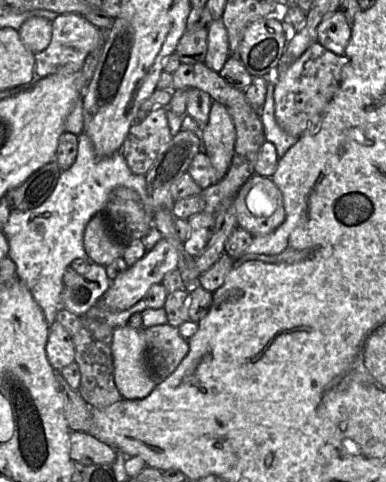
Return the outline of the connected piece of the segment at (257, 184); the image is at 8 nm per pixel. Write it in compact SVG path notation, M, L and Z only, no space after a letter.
M253 174L234 196L237 225L254 237L272 233L285 219L283 197L271 177Z

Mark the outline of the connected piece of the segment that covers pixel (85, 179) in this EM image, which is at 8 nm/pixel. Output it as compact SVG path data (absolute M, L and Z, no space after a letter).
M83 95L77 99L65 121L65 130L78 135L78 153L74 164L62 171L55 189L38 207L28 211L11 210L3 229L9 244L8 257L17 267L23 282L41 307L49 325L57 321L57 313L64 308L62 292L66 268L77 258L87 258L84 248L84 231L97 213L103 213L111 191L117 187L135 190L148 217L153 217L153 208L147 193L146 176L131 171L122 148L110 156L96 153L93 143L83 132Z

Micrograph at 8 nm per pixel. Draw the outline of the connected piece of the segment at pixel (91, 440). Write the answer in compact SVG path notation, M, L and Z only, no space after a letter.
M80 431L70 434L70 457L84 466L91 464L111 464L115 461L117 450L94 436Z

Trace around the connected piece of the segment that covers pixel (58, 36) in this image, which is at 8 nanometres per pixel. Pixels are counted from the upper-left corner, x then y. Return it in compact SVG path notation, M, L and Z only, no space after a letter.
M78 13L59 14L52 20L52 37L48 46L35 54L34 72L40 77L52 73L79 72L87 55L103 45L102 31Z

